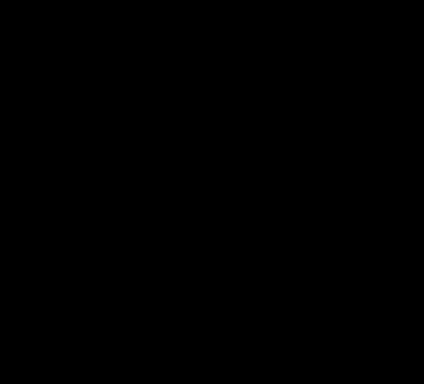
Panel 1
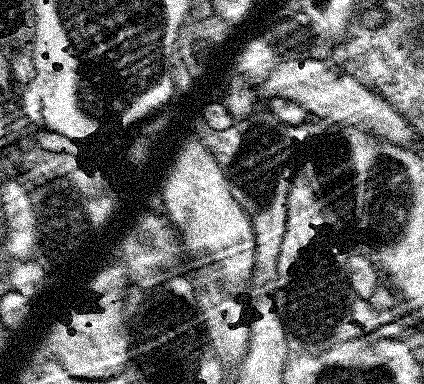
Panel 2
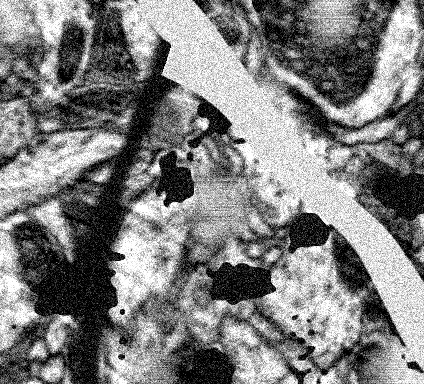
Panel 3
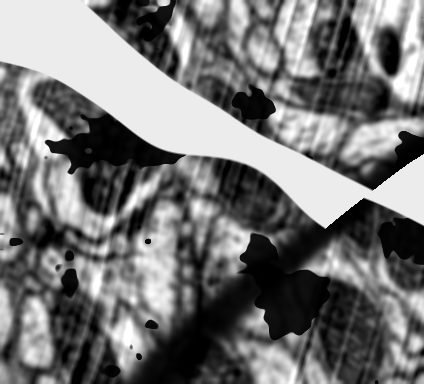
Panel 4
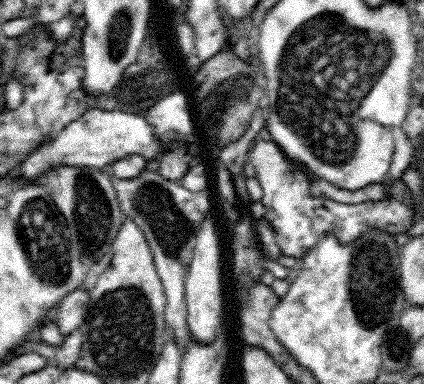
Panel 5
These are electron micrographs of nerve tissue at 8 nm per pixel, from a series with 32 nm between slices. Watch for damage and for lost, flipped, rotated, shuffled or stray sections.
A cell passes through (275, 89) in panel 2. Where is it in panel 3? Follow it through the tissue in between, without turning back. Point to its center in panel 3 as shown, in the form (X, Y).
(45, 167)

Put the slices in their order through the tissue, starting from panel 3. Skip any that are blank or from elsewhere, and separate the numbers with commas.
3, 2, 5, 4

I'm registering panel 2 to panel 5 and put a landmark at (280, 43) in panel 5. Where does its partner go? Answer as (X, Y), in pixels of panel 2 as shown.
(167, 1)

